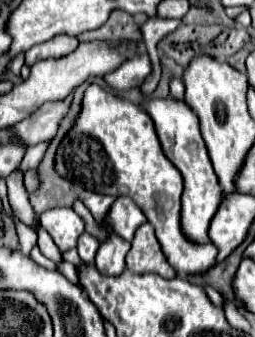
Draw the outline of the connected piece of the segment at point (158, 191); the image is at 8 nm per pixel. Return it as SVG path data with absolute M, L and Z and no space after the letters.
M89 85L83 97L83 111L75 127L59 145L55 165L59 175L83 185L89 191L113 197L131 197L153 225L157 241L161 243L161 249L177 277L201 275L215 265L215 245L195 245L187 241L179 229L183 179L179 169L165 157L153 119L145 113L145 109L113 97L99 85Z

